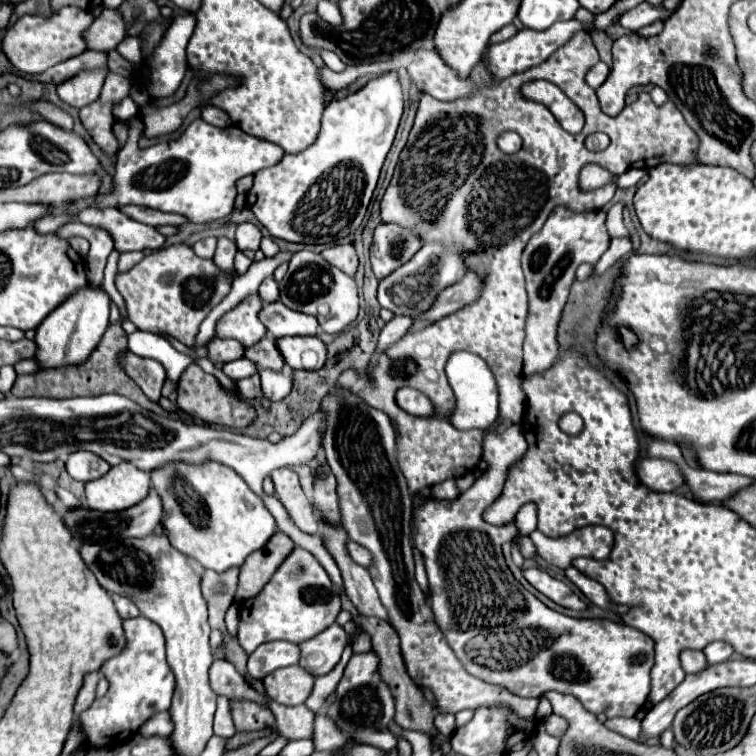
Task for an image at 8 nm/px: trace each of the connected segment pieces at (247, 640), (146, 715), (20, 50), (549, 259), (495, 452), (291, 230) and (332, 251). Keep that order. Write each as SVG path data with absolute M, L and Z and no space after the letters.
M295 548L265 584L265 588L257 596L245 600L237 630L241 646L247 654L251 654L263 642L287 640L299 644L317 636L335 622L335 616L341 610L337 590L339 588L333 588L333 582L315 556L303 548Z
M137 616L123 620L123 632L127 638L125 648L119 656L105 660L105 666L101 666L101 672L109 682L107 694L79 714L79 722L91 746L107 746L119 742L135 734L151 716L167 712L171 706L175 676L165 660L165 636L161 628L155 622Z
M67 6L61 8L57 12L53 12L49 16L49 20L41 18L41 16L21 16L15 26L7 28L3 34L3 44L5 44L5 56L9 58L9 62L27 74L35 74L35 72L45 72L45 68L51 68L59 62L69 60L71 56L81 54L85 48L83 42L83 32L85 28L93 22L93 16L85 10L79 10L75 6Z
M557 208L545 226L529 240L523 252L523 272L529 294L529 316L525 326L525 362L523 374L541 374L553 366L557 358L557 324L561 310L567 302L569 288L575 280L575 270L583 262L595 264L601 254L609 248L609 234L605 228L605 212L571 212L567 208Z
M511 426L503 434L489 432L483 450L483 460L487 460L485 474L457 500L443 502L429 498L413 512L413 542L421 550L427 576L431 578L431 606L435 620L455 656L473 676L489 684L501 684L519 696L541 696L549 690L565 692L575 696L593 714L631 718L651 692L649 672L653 668L653 640L647 634L613 620L577 620L547 608L517 584L506 566L502 544L517 536L515 520L505 526L493 526L483 520L485 510L497 502L509 468L517 464L525 452L527 440L521 426Z
M397 70L385 72L369 80L361 90L333 100L321 120L321 136L301 154L285 154L283 160L271 168L255 174L255 184L247 192L247 206L255 212L257 220L269 230L271 236L287 242L303 244L333 244L353 234L367 212L369 200L379 180L381 166L393 144L399 120L403 114L403 90Z
M337 244L337 246L331 246L331 248L325 248L321 252L321 256L325 256L325 260L333 266L337 266L341 272L345 272L347 276L353 276L355 270L357 270L357 254L355 254L355 248L351 244Z

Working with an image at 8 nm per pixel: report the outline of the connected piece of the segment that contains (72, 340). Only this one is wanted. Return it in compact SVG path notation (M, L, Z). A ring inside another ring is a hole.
M85 286L81 292L73 292L69 300L63 300L37 328L35 342L39 350L35 358L41 366L59 368L65 364L85 362L109 326L109 306L111 296L101 286Z

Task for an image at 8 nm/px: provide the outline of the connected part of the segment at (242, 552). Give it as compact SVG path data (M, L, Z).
M217 462L201 466L167 464L151 474L151 482L163 500L161 524L171 546L207 570L225 572L241 566L251 552L263 548L277 532L277 522L263 500L237 472Z

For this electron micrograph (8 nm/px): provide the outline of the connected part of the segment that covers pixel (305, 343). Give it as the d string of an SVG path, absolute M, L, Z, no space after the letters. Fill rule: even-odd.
M277 338L277 350L293 370L319 370L325 364L327 348L319 338Z

